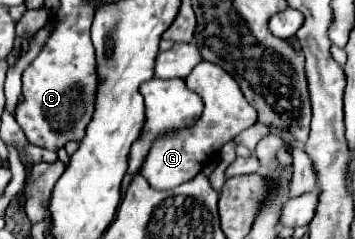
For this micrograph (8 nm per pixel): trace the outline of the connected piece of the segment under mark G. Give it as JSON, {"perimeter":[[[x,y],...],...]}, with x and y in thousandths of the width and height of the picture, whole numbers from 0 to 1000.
{"perimeter":[[[563,255],[541,305],[518,331],[524,364],[546,389],[558,389],[575,423],[575,473],[558,498],[558,515],[535,540],[513,540],[507,556],[485,573],[456,573],[439,590],[394,707],[394,732],[423,766],[428,791],[490,791],[496,774],[513,774],[518,757],[535,757],[558,715],[569,715],[592,674],[614,657],[614,632],[631,598],[654,590],[676,548],[710,531],[721,515],[721,456],[687,423],[687,397],[676,389],[676,364],[631,289],[614,272],[597,272],[586,255]]]}

